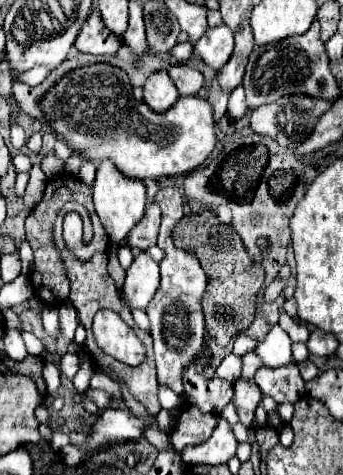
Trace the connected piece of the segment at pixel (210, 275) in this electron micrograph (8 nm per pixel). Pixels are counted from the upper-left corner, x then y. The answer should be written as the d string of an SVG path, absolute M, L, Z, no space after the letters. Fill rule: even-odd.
M209 210L199 212L197 216L185 216L173 230L173 242L179 248L191 248L191 252L199 256L203 270L207 272L207 292L203 294L205 330L219 346L227 346L229 340L253 320L255 298L263 286L263 272L251 264L239 234L229 224L219 222Z

